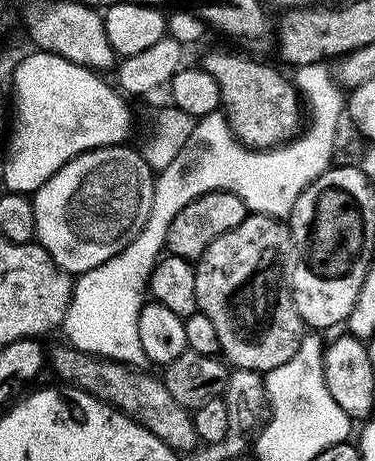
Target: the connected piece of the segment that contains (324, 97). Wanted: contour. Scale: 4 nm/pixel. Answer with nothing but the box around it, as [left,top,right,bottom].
[63,63,347,368]

